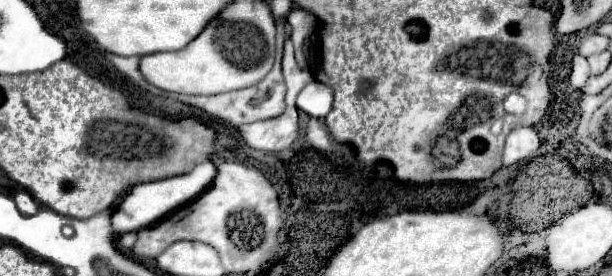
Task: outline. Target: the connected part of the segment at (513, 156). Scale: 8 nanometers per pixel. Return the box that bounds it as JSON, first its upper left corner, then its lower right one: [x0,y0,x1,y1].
[503,128,541,166]

